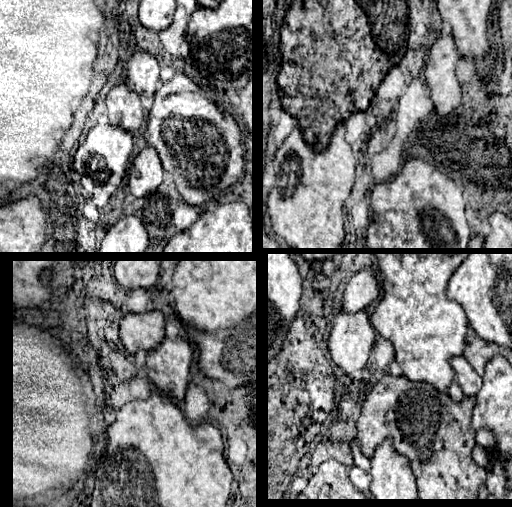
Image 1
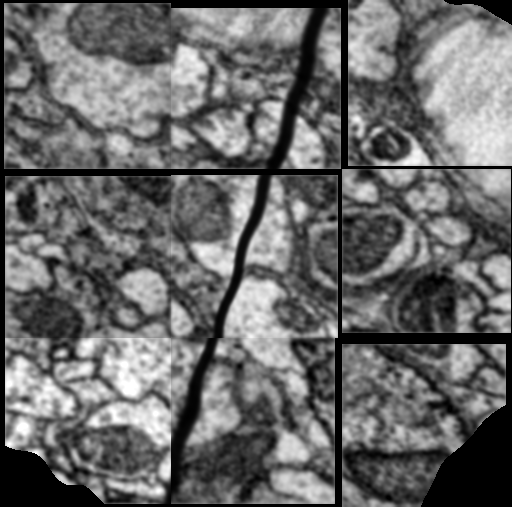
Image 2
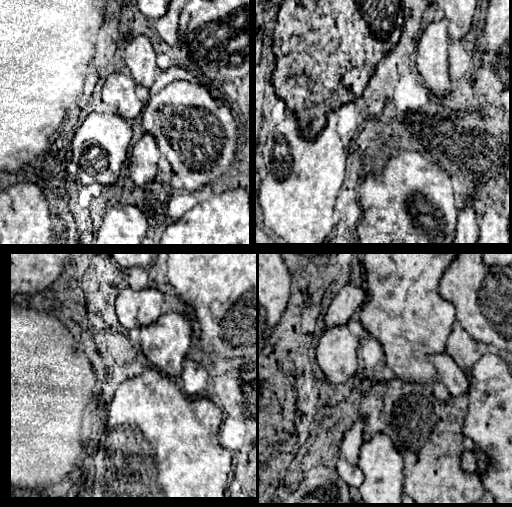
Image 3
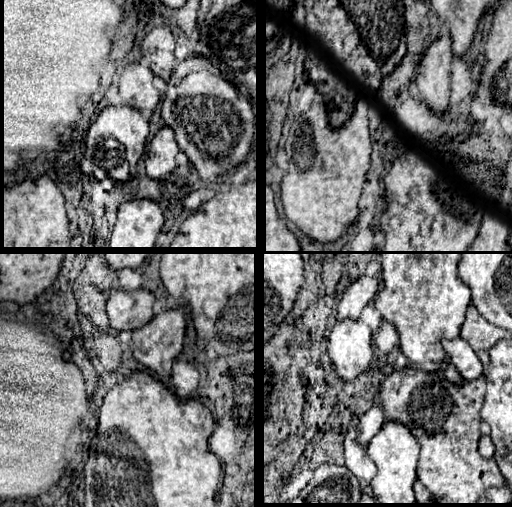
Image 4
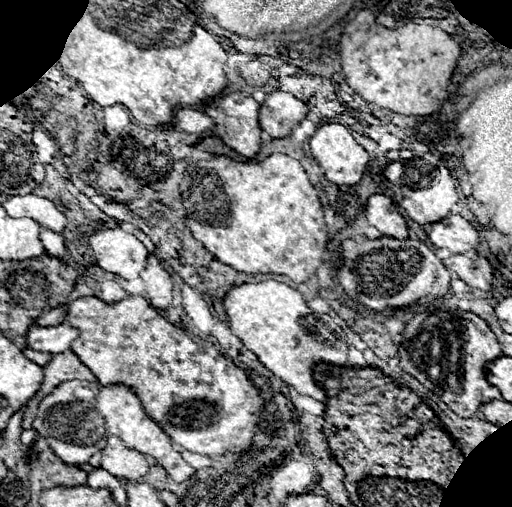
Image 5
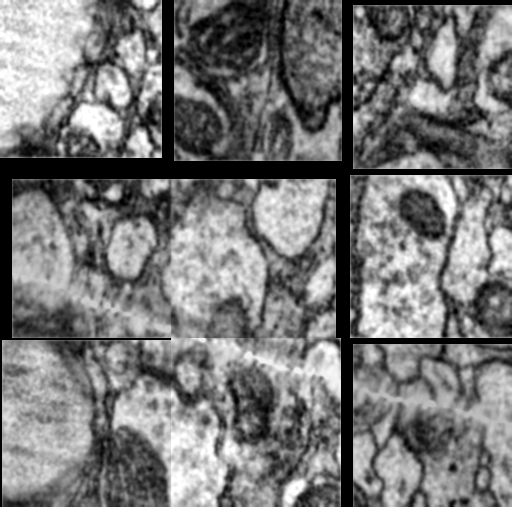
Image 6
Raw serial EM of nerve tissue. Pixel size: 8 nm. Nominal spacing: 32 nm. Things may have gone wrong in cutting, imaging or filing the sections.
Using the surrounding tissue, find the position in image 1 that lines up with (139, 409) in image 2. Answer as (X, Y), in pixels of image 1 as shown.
(468, 299)

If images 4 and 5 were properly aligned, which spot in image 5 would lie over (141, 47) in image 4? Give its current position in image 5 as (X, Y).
(484, 256)

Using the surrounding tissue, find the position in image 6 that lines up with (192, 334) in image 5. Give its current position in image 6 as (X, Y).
(360, 265)

